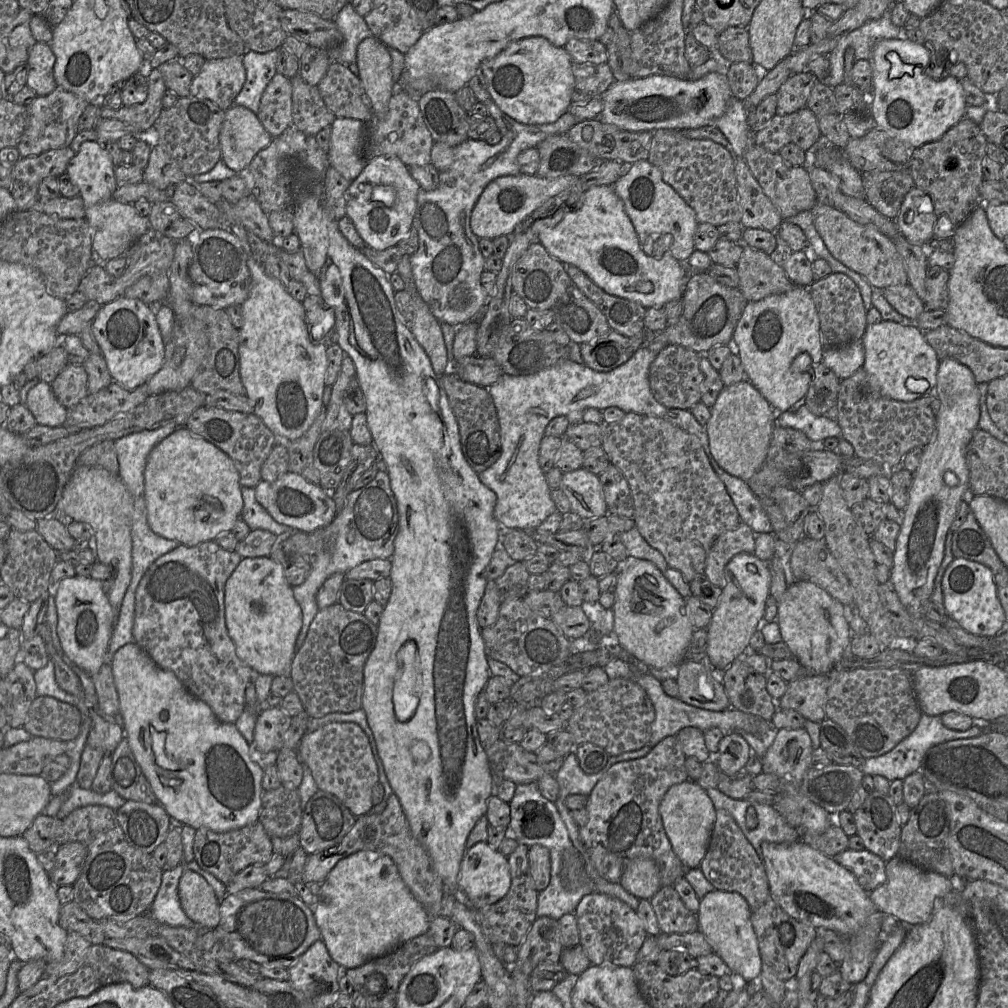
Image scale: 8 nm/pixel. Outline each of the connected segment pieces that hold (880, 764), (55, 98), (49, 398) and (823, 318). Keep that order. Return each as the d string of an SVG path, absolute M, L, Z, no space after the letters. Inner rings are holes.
M922 713L920 721L915 730L891 751L881 756L866 759L859 768L864 774L870 776L883 776L890 782L899 779L904 780L907 776L914 772L918 772L921 762L927 751L935 745L958 739L968 739L982 735L984 730L979 727L979 724L973 725L966 731L956 731L945 727L942 723L941 716L929 716Z
M60 86L45 96L36 96L27 106L25 130L17 144L22 158L39 155L48 150L68 147L78 133L78 121L89 102Z
M40 381L30 389L26 406L40 425L58 427L66 421L67 408L58 401L47 382Z
M831 273L814 281L809 290L818 313L824 350L844 347L862 338L868 326L867 310L860 289L851 278L843 273Z

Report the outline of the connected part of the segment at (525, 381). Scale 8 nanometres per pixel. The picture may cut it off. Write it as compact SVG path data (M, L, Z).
M640 347L628 361L609 372L598 372L585 364L567 359L531 375L503 375L497 383L484 387L491 395L497 410L502 451L499 459L479 473L478 477L497 496L493 515L502 530L535 530L549 515L557 511L546 474L539 465L540 444L548 423L557 416L566 416L570 424L575 424L582 421L582 412L587 408L602 411L608 407L618 407L625 413L662 418L697 436L711 466L724 483L741 522L756 534L773 532L760 499L754 495L747 482L727 473L713 458L705 426L696 420L690 410L668 408L654 398L648 376L650 365L656 356L647 347Z

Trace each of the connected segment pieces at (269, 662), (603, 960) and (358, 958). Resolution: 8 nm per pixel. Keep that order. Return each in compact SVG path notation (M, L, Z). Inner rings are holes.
M268 557L242 558L225 583L225 623L237 657L258 674L289 676L302 611L282 566Z
M594 891L580 900L575 912L580 946L593 965L633 967L648 934L637 912L621 900Z
M361 850L339 860L321 883L317 897L313 914L321 932L321 940L332 959L345 969L359 967L389 954L429 929L431 917L412 895L393 860L382 853Z

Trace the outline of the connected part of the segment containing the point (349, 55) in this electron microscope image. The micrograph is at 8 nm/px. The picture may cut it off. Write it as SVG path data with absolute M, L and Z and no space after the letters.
M351 2L342 8L334 21L344 37L337 61L349 66L356 63L357 47L360 42L373 35L364 17L353 9Z

